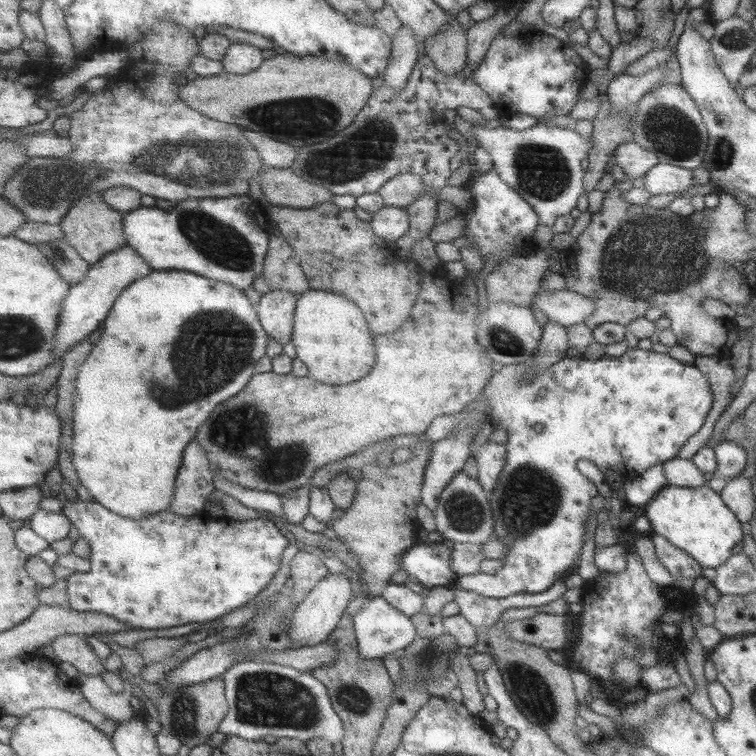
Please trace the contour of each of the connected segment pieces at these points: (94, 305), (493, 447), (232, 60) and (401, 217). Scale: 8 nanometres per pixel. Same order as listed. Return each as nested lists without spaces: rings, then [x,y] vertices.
[[[129,244],[105,255],[99,262],[90,266],[85,279],[72,289],[63,303],[63,313],[60,316],[60,330],[56,346],[56,360],[64,358],[64,352],[74,347],[80,340],[87,338],[91,332],[100,333],[104,320],[109,316],[115,302],[124,290],[140,278],[145,278],[153,272],[151,265]]]
[[[486,442],[479,447],[475,454],[479,465],[478,479],[489,496],[495,492],[497,485],[500,484],[500,476],[504,472],[508,456],[508,447],[495,444],[495,442]]]
[[[234,42],[223,59],[224,70],[233,74],[245,74],[261,68],[265,52],[249,43]]]
[[[385,206],[381,211],[373,214],[372,226],[379,238],[387,240],[391,245],[399,242],[411,230],[411,214],[408,208],[399,206]]]

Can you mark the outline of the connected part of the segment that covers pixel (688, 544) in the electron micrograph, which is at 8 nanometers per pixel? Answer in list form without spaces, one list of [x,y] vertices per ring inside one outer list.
[[[707,484],[697,488],[666,485],[644,506],[644,510],[652,532],[661,535],[673,546],[687,553],[701,567],[715,569],[731,555],[741,552],[742,536],[746,525],[735,518],[735,515],[721,500],[719,493],[713,491]]]

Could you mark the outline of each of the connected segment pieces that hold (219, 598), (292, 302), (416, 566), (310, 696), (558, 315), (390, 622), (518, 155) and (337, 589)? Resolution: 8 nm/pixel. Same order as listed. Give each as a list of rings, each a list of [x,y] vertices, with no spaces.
[[[73,496],[68,497],[69,500],[64,505],[63,512],[67,515],[79,534],[90,542],[92,546],[91,570],[88,572],[76,572],[68,576],[68,597],[70,598],[70,607],[81,612],[97,612],[110,616],[114,616],[119,622],[130,624],[132,628],[159,630],[159,628],[171,628],[171,626],[183,626],[183,624],[193,624],[193,622],[208,623],[209,620],[215,620],[247,604],[253,600],[261,590],[265,590],[273,580],[275,574],[281,570],[283,566],[283,554],[285,548],[289,546],[289,538],[279,530],[279,526],[275,522],[268,520],[267,517],[256,519],[247,519],[246,521],[232,519],[231,517],[215,518],[205,513],[186,517],[177,514],[171,510],[161,511],[152,514],[147,518],[125,518],[120,514],[115,514],[100,502],[92,499],[91,501],[81,501]]]
[[[287,289],[270,290],[262,295],[257,305],[265,330],[281,344],[293,342],[296,309],[299,297]]]
[[[419,542],[402,558],[401,566],[429,590],[436,586],[452,586],[457,574],[452,569],[453,549],[441,543]]]
[[[246,660],[237,662],[237,665],[227,670],[223,675],[223,680],[226,685],[226,698],[229,701],[230,712],[221,722],[219,733],[237,735],[252,741],[285,737],[304,741],[310,738],[324,738],[331,744],[337,744],[337,742],[342,744],[345,736],[343,721],[333,707],[327,686],[311,672],[300,672],[297,668],[273,662]]]
[[[567,289],[560,291],[542,291],[535,296],[532,308],[543,310],[550,321],[563,326],[583,323],[593,310],[593,302],[578,292]]]
[[[382,595],[375,597],[369,604],[366,604],[363,610],[354,616],[354,619],[363,660],[381,659],[383,656],[391,653],[399,654],[409,644],[416,642],[416,638],[419,637],[412,617],[401,612]]]
[[[536,124],[528,129],[473,127],[473,134],[493,157],[501,178],[527,199],[539,215],[540,222],[553,229],[559,216],[575,208],[582,192],[584,170],[581,162],[587,160],[592,136],[583,137],[573,128]]]
[[[329,573],[315,586],[302,603],[298,604],[296,616],[292,620],[290,635],[297,646],[317,646],[327,642],[327,637],[333,634],[340,625],[345,610],[349,608],[353,595],[353,584],[347,574]]]

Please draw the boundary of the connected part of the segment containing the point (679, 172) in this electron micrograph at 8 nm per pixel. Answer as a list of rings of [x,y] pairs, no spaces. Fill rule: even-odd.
[[[655,164],[643,177],[643,190],[650,196],[673,194],[693,186],[691,170],[671,164]]]

